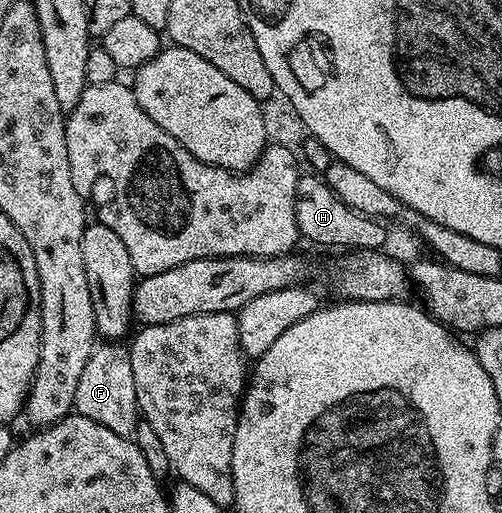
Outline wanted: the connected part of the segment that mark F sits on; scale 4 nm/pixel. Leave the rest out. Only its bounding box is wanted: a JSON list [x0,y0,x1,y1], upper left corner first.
[75,342,142,437]

